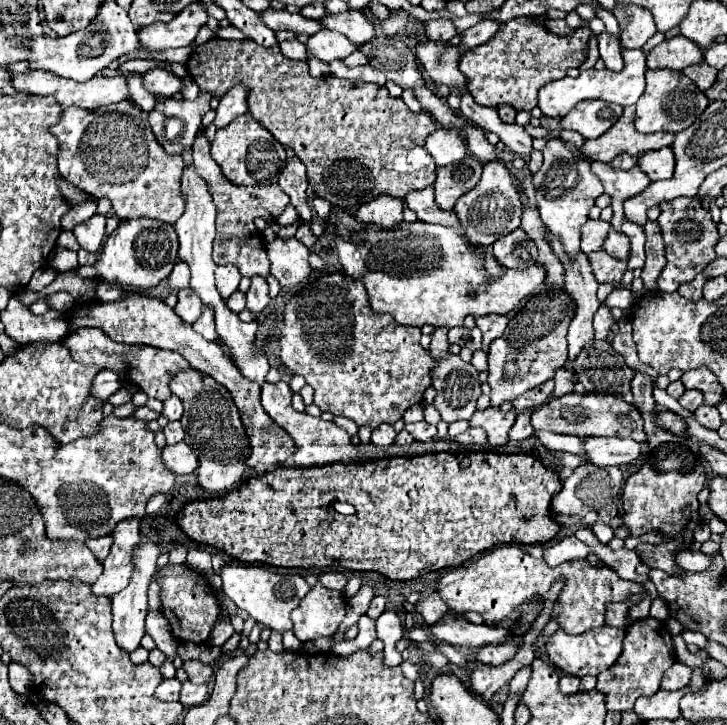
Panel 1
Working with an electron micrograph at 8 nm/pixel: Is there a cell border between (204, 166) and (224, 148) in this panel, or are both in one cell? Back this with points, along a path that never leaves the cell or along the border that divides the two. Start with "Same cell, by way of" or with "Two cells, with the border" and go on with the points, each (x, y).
Two cells, with the border (210, 144), (212, 159), (217, 162), (223, 174), (233, 184), (237, 186), (256, 186), (265, 183)

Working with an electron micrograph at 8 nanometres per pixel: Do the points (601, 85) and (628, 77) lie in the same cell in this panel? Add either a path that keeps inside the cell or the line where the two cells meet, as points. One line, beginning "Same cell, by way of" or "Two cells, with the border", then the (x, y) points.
Same cell, by way of (614, 83)

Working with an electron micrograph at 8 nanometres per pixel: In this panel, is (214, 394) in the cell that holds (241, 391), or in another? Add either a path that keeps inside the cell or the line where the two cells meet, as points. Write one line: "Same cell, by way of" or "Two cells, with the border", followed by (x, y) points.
Two cells, with the border (207, 376), (211, 376), (213, 380), (222, 384), (222, 387), (229, 390), (230, 395), (233, 397), (233, 402), (237, 405), (239, 411)

